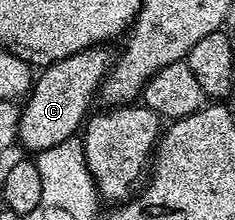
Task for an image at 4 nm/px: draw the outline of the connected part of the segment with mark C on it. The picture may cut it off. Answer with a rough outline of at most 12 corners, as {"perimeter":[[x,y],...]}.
{"perimeter":[[90,46],[38,71],[19,142],[50,151],[80,133],[113,65]]}

